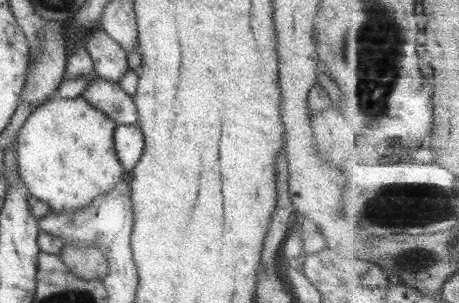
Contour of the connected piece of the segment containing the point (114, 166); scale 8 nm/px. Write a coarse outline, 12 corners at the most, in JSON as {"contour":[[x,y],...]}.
{"contour":[[54,96],[16,133],[18,177],[50,213],[123,174],[113,120]]}

